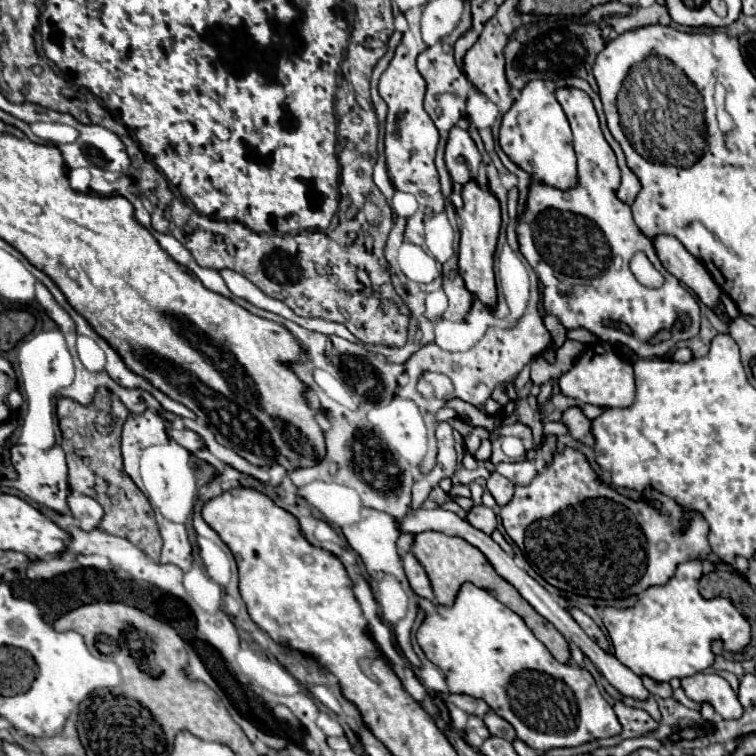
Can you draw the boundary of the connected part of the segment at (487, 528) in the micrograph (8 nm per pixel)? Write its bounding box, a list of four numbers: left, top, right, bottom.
[466,506,496,534]

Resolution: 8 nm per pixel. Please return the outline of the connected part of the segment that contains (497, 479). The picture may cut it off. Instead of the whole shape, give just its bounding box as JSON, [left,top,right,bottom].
[488,472,514,508]

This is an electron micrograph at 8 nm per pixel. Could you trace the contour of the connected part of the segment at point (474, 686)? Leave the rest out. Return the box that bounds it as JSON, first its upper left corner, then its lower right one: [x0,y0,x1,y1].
[416,582,622,752]

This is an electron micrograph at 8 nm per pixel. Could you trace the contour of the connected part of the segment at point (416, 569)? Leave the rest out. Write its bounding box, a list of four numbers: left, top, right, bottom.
[402,552,434,602]

